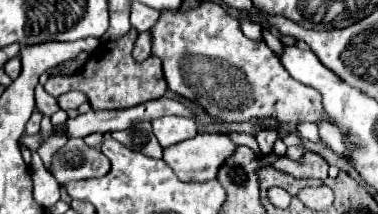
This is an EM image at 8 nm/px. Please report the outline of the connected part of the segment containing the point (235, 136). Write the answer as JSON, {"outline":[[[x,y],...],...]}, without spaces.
{"outline":[[[225,133],[235,144],[244,145],[253,150],[257,158],[260,158],[260,149],[255,139],[255,134],[247,133]]]}

